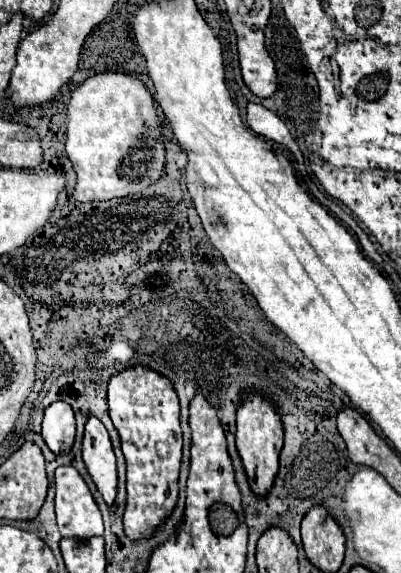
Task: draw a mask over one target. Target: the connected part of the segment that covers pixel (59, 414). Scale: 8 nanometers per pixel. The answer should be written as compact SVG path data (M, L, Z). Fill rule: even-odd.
M66 402L50 404L44 412L42 422L42 438L48 444L48 448L56 456L68 454L74 444L74 434L76 434L76 422L70 404Z

